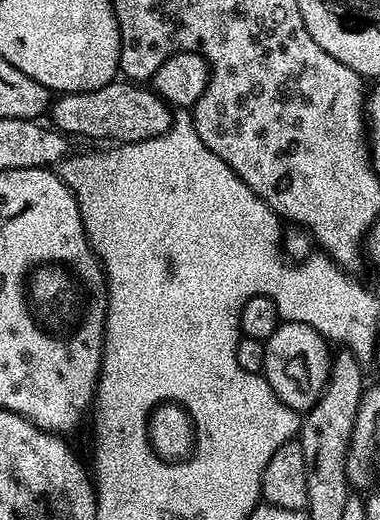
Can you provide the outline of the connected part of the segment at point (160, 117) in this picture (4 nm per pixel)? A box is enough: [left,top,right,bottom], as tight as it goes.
[49,81,173,145]

